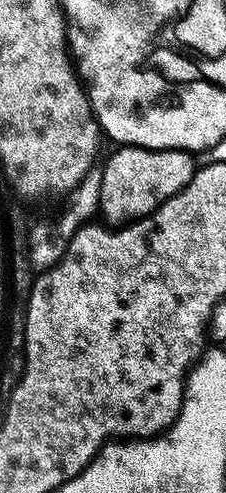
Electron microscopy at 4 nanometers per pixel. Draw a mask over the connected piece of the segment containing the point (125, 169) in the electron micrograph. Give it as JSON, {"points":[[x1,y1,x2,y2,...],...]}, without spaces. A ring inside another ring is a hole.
{"points":[[118,146,115,154,101,167,98,214,110,228,121,228,160,209,176,192,192,180,195,155,188,150,149,150,139,146]]}

